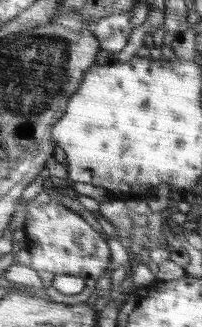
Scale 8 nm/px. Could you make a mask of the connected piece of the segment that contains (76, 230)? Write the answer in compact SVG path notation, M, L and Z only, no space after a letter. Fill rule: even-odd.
M44 191L37 194L25 206L27 212L23 230L26 250L30 255L31 268L38 274L48 299L56 303L76 305L86 302L95 294L96 283L109 266L111 254L108 245L80 215L55 201ZM56 275L76 275L82 277L86 287L78 295L63 295L52 285Z

